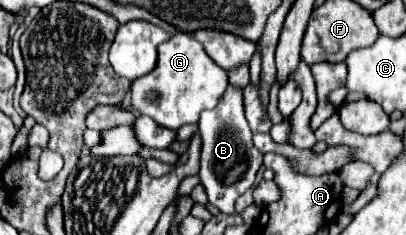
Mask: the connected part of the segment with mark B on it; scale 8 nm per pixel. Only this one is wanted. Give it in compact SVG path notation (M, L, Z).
M229 82L219 104L213 110L201 112L199 134L203 140L199 178L207 190L209 204L217 206L225 214L233 214L235 200L253 186L255 174L263 164L263 154L253 144L253 132L243 112L243 90L239 86Z

